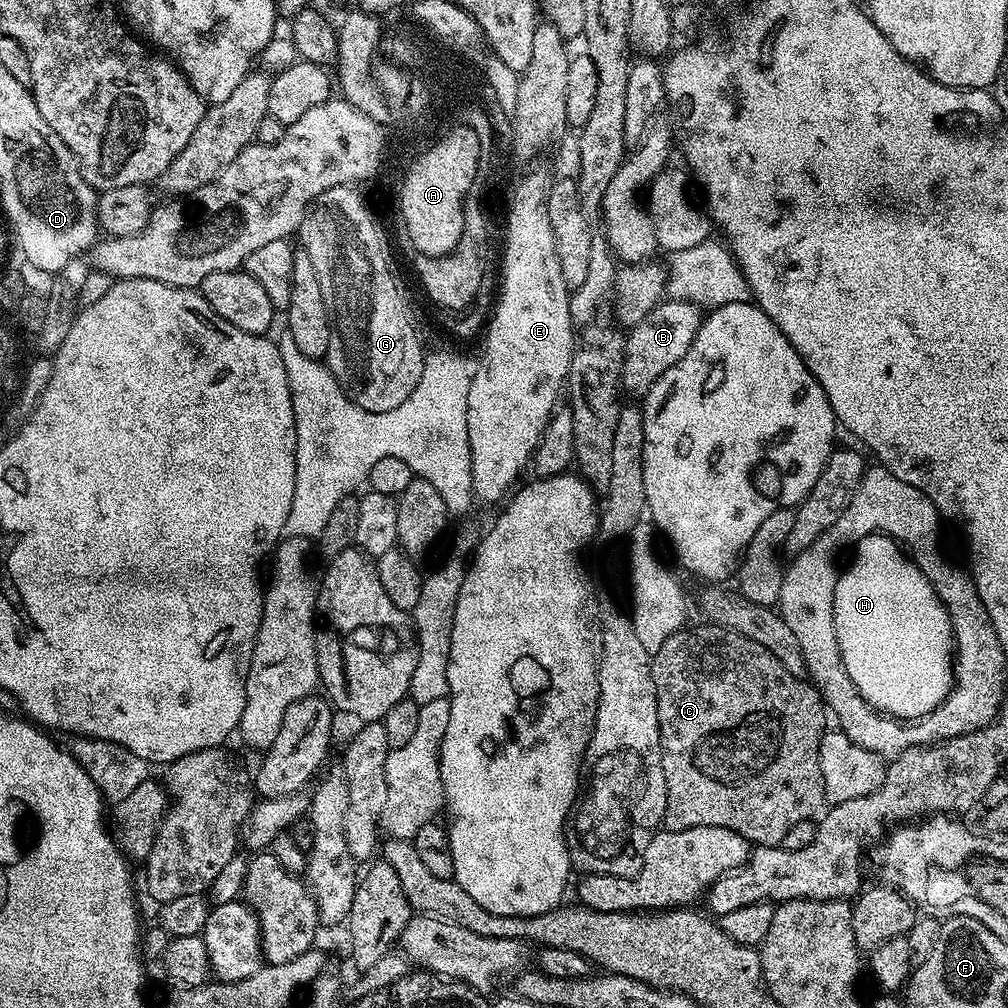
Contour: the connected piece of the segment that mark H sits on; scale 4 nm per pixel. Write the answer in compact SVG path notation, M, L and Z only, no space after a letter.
M883 534L863 536L854 545L856 553L836 577L832 621L846 674L858 686L858 694L868 705L885 716L916 720L932 712L948 696L954 675L952 619L944 603L932 589L928 577L903 556L901 545Z

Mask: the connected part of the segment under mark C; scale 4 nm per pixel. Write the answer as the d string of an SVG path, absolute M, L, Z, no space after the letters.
M704 622L701 628L688 626L675 632L670 638L666 638L666 642L662 642L662 646L654 653L652 677L658 702L662 770L666 774L666 798L668 801L664 811L663 827L667 831L677 832L694 826L722 826L734 830L753 845L774 848L783 845L786 830L790 830L790 826L794 826L794 822L811 820L825 807L822 766L818 762L818 750L826 731L824 702L820 699L820 693L816 691L815 684L790 674L790 670L786 670L786 666L778 658L774 658L774 654L770 654L770 650L766 650L766 646L758 646L758 642L733 632L731 628L711 622Z

